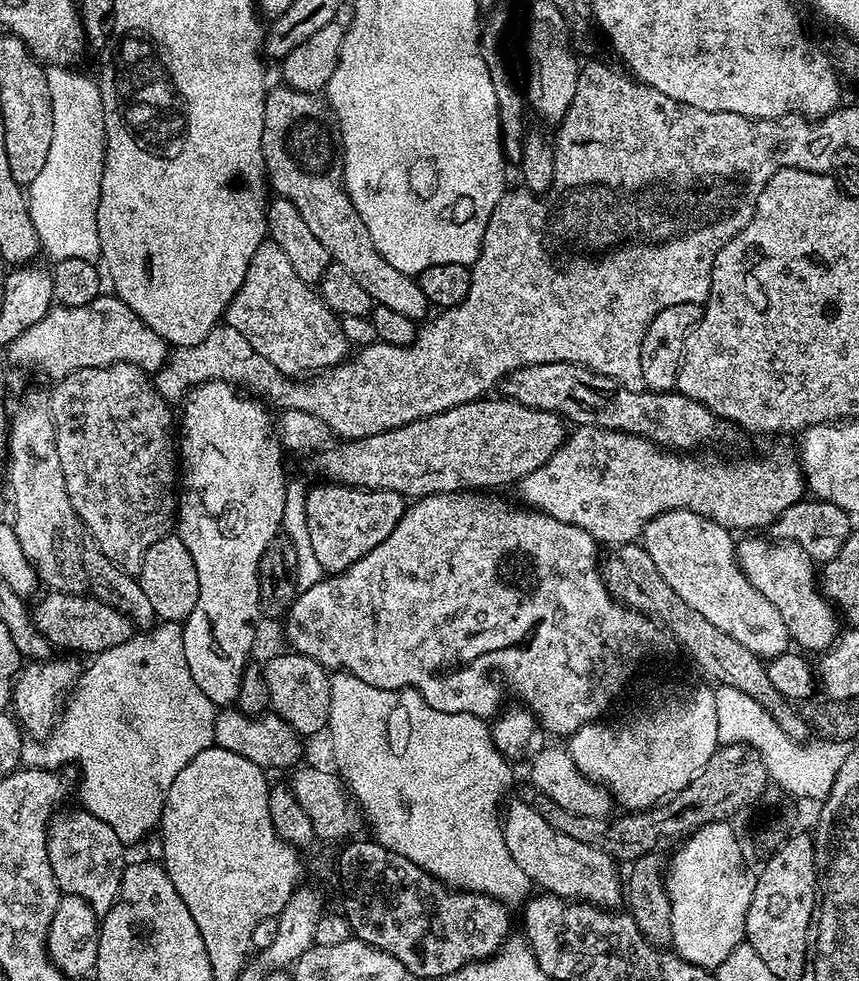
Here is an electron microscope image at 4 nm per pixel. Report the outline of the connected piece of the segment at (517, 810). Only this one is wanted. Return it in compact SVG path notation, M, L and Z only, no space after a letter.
M524 800L507 801L506 807L502 812L502 823L504 825L504 837L506 838L506 850L510 850L510 858L522 866L522 870L527 874L529 881L536 884L537 889L553 896L560 896L564 900L579 900L585 904L595 904L598 908L616 910L621 907L622 901L626 896L626 888L622 883L622 872L618 867L617 861L612 859L600 849L586 845L584 842L575 841L571 831L564 830L559 832L556 828L548 825L548 820L540 812L535 812Z

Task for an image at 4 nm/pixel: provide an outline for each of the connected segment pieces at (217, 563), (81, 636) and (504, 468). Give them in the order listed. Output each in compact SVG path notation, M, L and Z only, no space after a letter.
M195 396L183 401L184 413L178 416L179 431L181 428L184 433L178 436L182 487L174 528L186 550L190 550L190 558L194 558L194 570L198 570L198 602L194 602L194 610L183 621L182 646L190 678L206 694L209 705L232 706L237 703L244 668L250 663L248 655L256 644L256 619L262 616L258 566L266 546L281 531L284 507L288 504L288 480L283 468L286 456L274 435L273 413L259 399Z
M49 591L35 605L31 605L32 621L40 633L57 649L69 648L72 652L95 654L110 646L118 646L134 635L134 625L114 606L103 604L92 594L69 594Z
M481 398L471 400L462 406L454 406L450 410L442 410L433 416L427 416L421 420L410 422L401 428L394 430L386 430L382 434L374 434L370 438L358 438L357 440L346 440L337 443L330 448L323 448L311 457L312 468L320 475L319 479L324 482L333 484L348 484L351 488L373 488L374 490L390 490L396 492L399 496L405 498L419 498L421 496L433 496L434 494L442 494L443 492L466 492L469 490L500 490L503 484L515 485L522 478L526 478L526 474L534 474L534 470L538 470L538 466L542 466L542 462L548 459L564 445L566 439L566 421L564 417L559 416L556 412L547 412L546 410L534 410L530 406L522 406L518 402L507 398L495 398L496 400L488 400L492 398Z

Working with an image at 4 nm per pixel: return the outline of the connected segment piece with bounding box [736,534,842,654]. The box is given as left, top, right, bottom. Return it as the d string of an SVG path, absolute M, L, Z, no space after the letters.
M748 534L737 543L736 560L740 569L746 578L750 578L750 586L754 586L754 590L758 590L758 594L762 594L762 598L766 598L766 602L772 603L774 610L782 614L782 622L786 622L791 643L797 649L805 653L827 652L841 635L842 620L818 583L817 565L806 554L806 550L796 544L777 542L772 538L763 540L760 536L763 535Z

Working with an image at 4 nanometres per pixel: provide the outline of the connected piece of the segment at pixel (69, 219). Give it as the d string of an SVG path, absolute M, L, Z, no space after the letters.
M52 66L46 71L46 82L50 86L50 102L54 114L54 138L50 138L50 154L46 154L46 163L43 164L38 178L34 178L32 184L27 185L26 195L28 197L28 209L30 218L34 222L34 230L38 230L41 249L52 255L53 261L62 258L86 258L96 262L101 259L100 239L98 238L98 206L100 205L100 191L102 190L102 174L104 173L104 155L106 154L106 130L104 129L104 111L102 110L102 94L100 85L95 79L83 76L80 72L71 72L73 69L68 66Z

